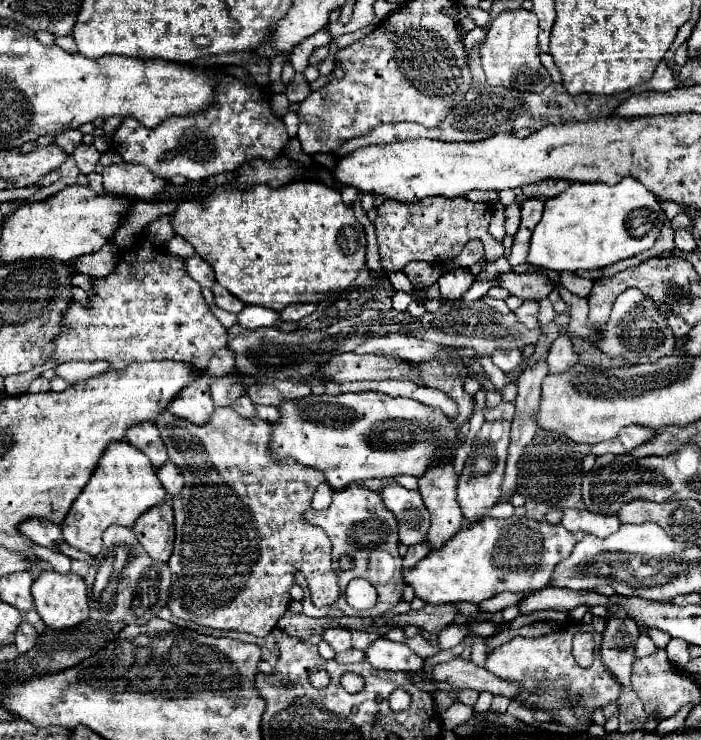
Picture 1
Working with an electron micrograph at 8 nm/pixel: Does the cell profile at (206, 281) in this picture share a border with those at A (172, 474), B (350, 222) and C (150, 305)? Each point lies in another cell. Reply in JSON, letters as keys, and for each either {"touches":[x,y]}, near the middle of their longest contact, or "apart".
{"A":"apart","B":{"touches":[209,265]},"C":{"touches":[190,275]}}

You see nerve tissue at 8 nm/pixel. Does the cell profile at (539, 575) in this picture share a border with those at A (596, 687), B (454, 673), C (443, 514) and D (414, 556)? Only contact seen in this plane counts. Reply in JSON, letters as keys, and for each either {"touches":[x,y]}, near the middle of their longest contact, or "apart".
{"A":"apart","B":"apart","C":{"touches":[449,539]},"D":{"touches":[417,562]}}

